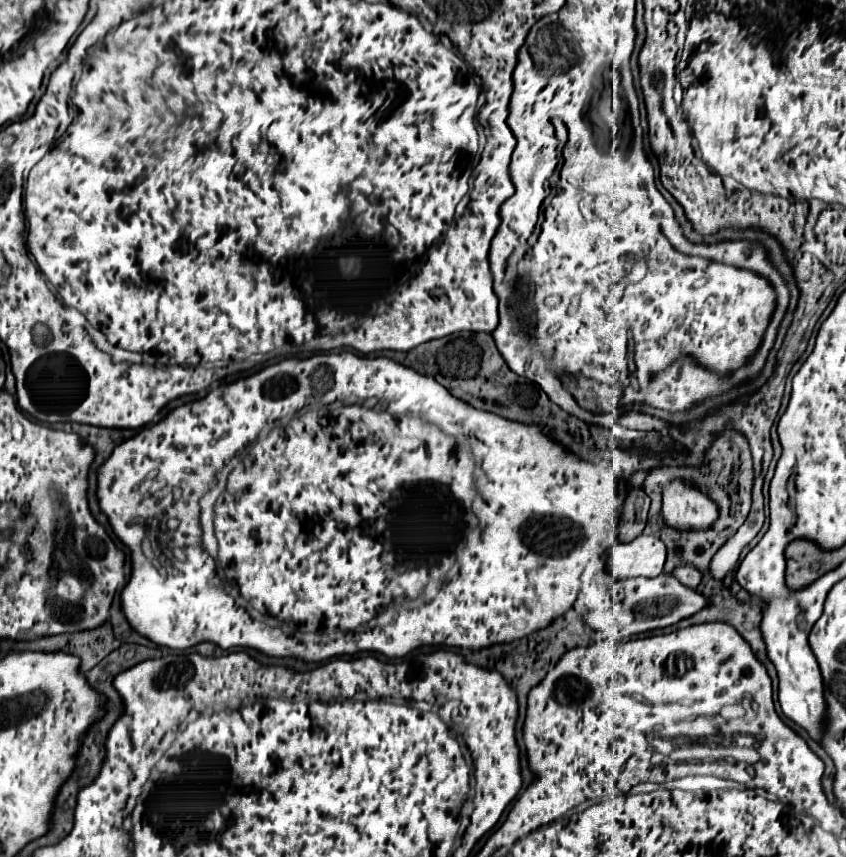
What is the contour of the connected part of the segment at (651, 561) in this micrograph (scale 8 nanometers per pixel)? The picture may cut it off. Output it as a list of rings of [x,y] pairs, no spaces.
[[[639,535],[629,543],[617,543],[609,555],[609,569],[617,579],[657,577],[663,571],[663,563],[663,541],[647,535]]]

